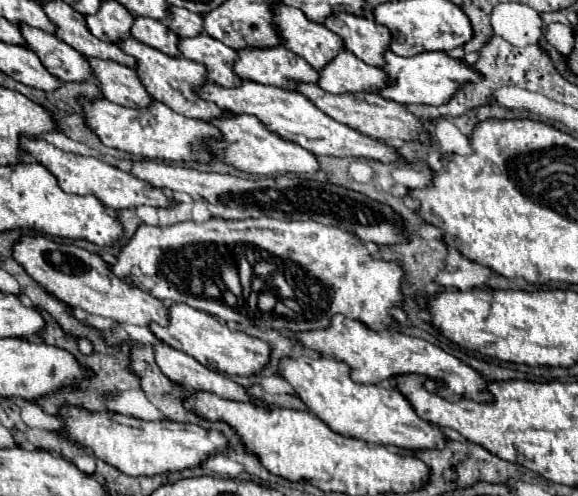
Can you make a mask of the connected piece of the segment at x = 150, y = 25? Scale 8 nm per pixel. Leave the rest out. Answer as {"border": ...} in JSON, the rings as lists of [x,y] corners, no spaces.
{"border":[[[136,17],[134,27],[132,27],[132,37],[170,55],[170,57],[180,57],[178,51],[178,35],[166,27],[166,23],[158,19],[148,19],[148,17]]]}

